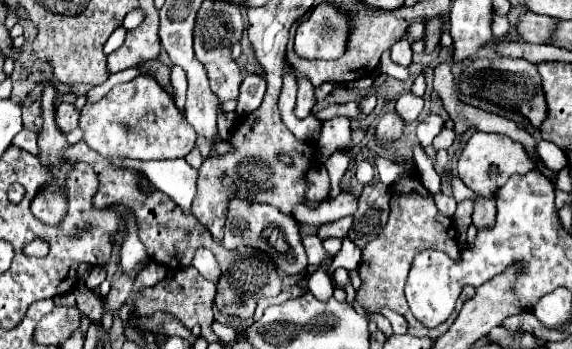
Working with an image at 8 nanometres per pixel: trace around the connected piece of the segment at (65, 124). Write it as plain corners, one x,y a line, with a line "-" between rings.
61,103
57,109
57,125
63,133
73,131
79,125
79,115
81,111
73,103

